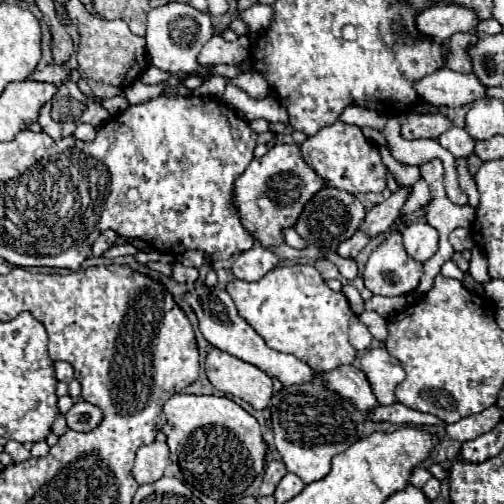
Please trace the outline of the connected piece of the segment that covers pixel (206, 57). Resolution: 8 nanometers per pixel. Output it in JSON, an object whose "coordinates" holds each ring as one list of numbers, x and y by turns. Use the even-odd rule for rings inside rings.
{"coordinates":[[212,36,202,48,198,62,210,64,240,64,250,56,250,38,240,36,236,42,226,42,222,36]]}

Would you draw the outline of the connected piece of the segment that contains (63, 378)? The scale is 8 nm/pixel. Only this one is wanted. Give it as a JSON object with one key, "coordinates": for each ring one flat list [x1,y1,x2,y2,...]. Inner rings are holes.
{"coordinates":[[54,362,54,368,56,368,56,378,60,382,68,384,74,378,74,370,72,370,72,366,68,362]]}

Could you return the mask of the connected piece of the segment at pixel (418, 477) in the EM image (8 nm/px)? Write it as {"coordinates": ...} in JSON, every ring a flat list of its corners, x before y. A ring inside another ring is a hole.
{"coordinates":[[418,466,410,474,410,484,416,486,416,488,422,488,426,484,426,480,430,480,430,478,432,478,432,474,424,466]]}

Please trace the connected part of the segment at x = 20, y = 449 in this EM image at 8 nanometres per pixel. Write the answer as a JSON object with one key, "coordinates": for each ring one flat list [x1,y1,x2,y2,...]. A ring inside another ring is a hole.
{"coordinates":[[8,440,4,446,4,452,8,452,14,462,24,462,30,458,30,450,24,448,24,444,20,444,16,440]]}

